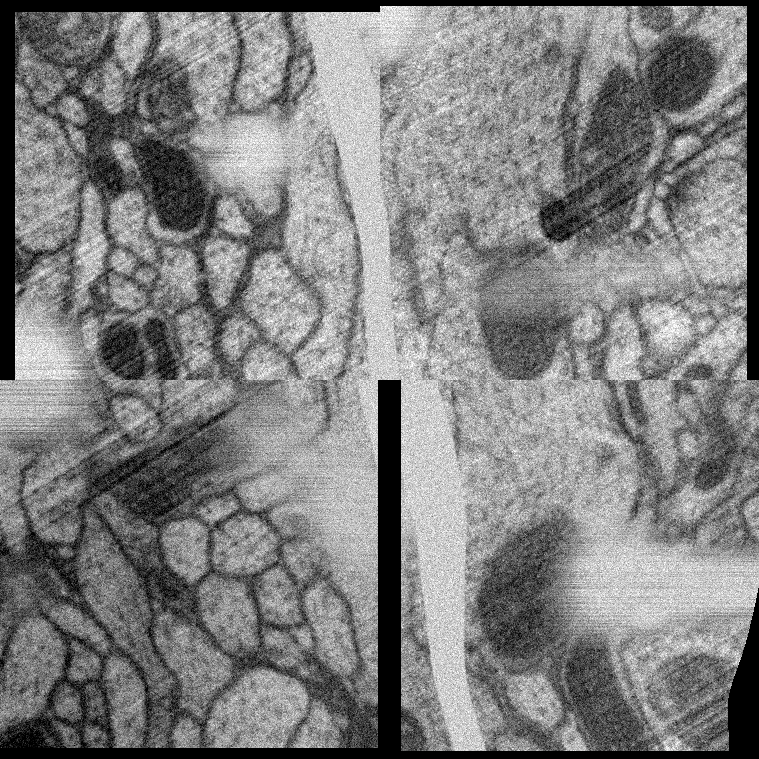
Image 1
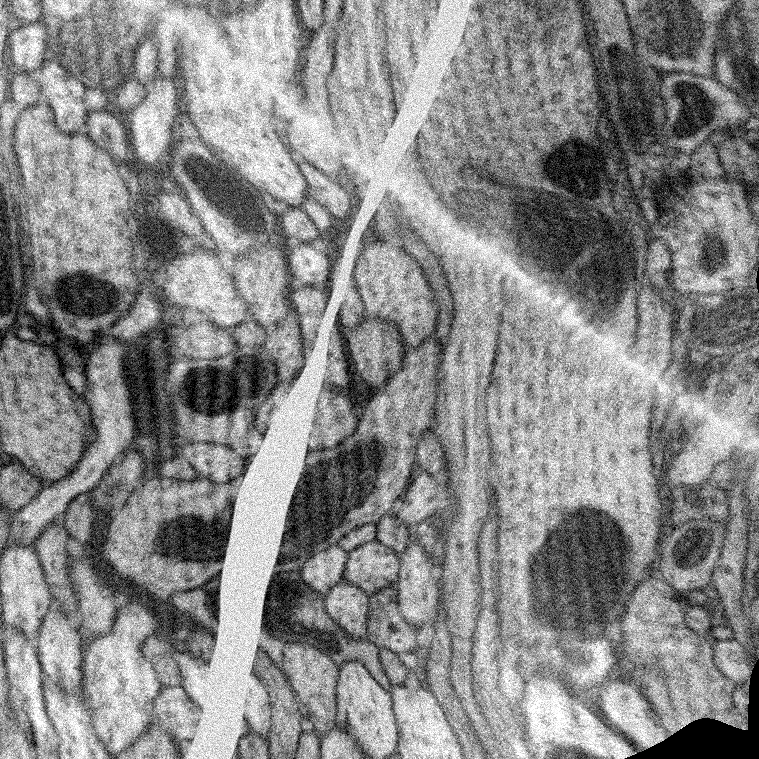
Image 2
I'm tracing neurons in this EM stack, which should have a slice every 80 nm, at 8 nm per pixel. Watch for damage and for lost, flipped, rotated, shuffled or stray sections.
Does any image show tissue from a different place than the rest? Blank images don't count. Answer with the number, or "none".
none

